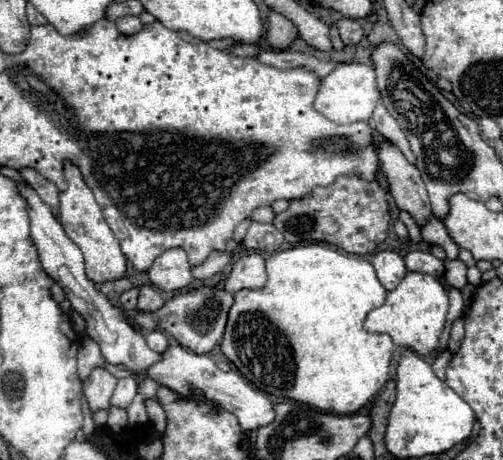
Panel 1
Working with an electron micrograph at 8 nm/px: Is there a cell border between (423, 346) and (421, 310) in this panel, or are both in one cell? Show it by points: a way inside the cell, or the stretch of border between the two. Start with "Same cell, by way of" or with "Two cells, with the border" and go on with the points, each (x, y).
Same cell, by way of (423, 338)

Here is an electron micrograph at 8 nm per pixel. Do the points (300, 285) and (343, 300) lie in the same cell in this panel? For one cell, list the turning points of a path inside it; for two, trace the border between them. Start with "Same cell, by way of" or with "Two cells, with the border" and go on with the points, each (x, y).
Same cell, by way of (324, 279)

